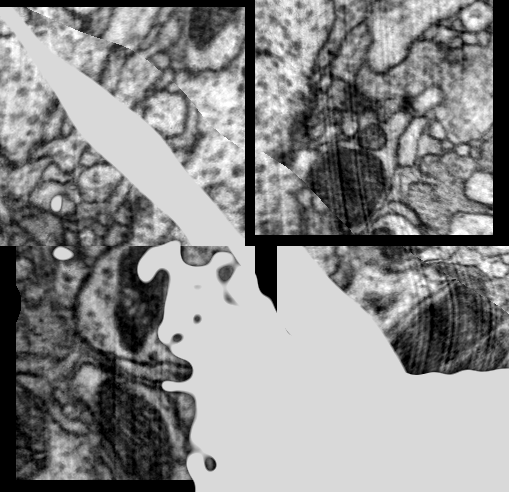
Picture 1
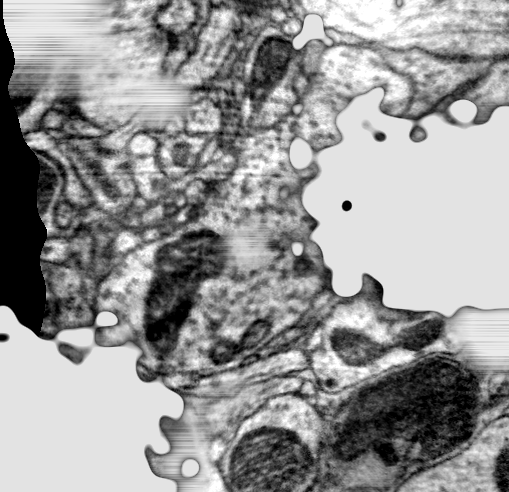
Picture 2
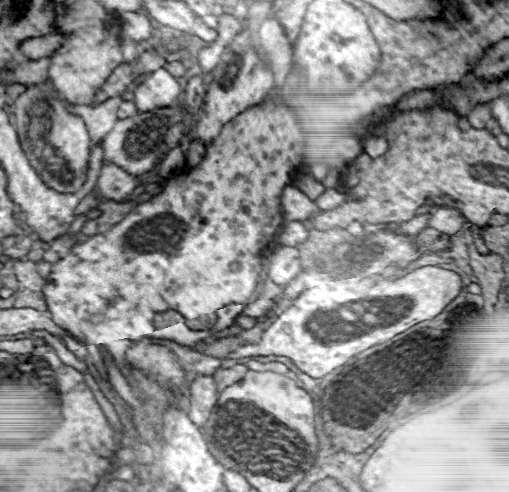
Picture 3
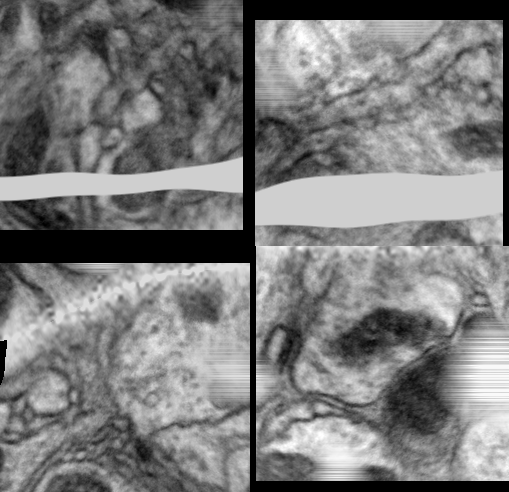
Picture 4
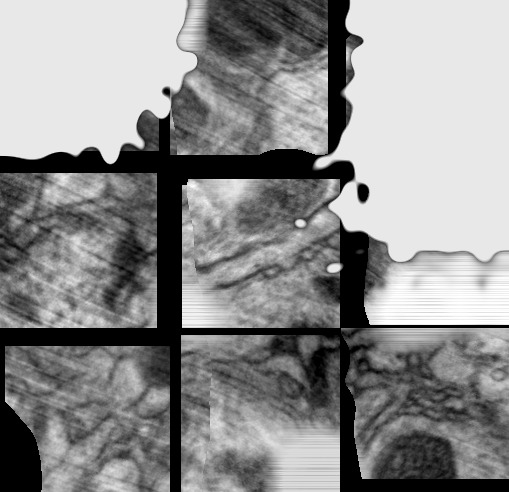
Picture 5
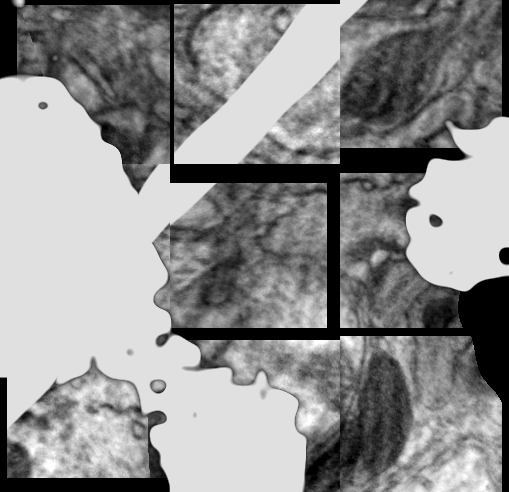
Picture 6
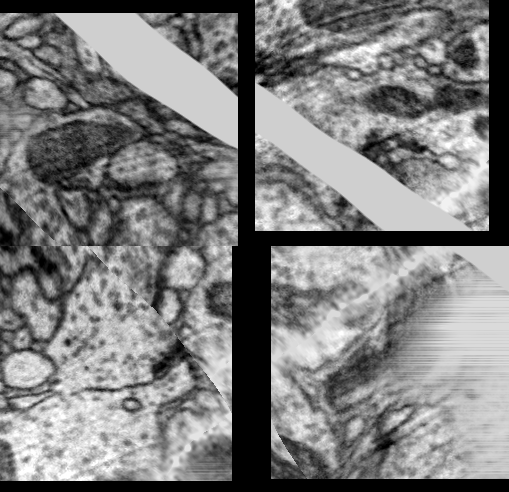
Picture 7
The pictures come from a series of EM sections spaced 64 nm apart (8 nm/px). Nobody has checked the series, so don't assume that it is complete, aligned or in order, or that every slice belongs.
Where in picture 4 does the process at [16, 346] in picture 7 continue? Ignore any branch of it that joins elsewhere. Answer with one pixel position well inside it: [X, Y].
[108, 335]

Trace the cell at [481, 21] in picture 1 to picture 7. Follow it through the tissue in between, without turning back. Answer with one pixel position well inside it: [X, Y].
[435, 51]

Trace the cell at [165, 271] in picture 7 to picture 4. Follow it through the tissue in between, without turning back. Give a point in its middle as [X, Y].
[316, 274]

